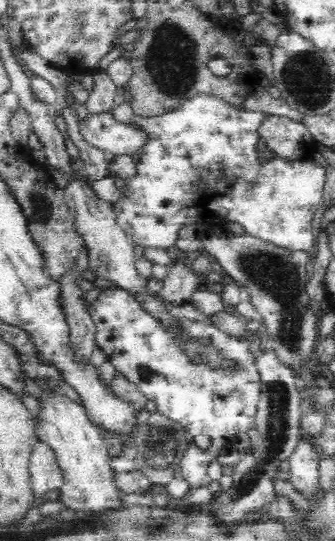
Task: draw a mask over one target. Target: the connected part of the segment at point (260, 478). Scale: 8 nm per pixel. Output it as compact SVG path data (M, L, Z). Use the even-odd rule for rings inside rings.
M252 339L252 353L254 353L254 367L260 375L261 397L257 404L257 413L255 416L255 428L258 430L256 442L252 445L250 454L242 454L239 464L233 468L233 485L231 488L223 492L220 496L220 504L218 513L225 517L225 520L238 520L244 517L262 511L265 506L271 505L275 499L274 482L276 479L285 475L286 465L292 456L298 442L302 439L301 433L301 417L306 412L304 403L300 398L300 392L296 389L294 374L286 366L280 364L278 357L272 348L268 345L262 349L258 344L258 340Z

